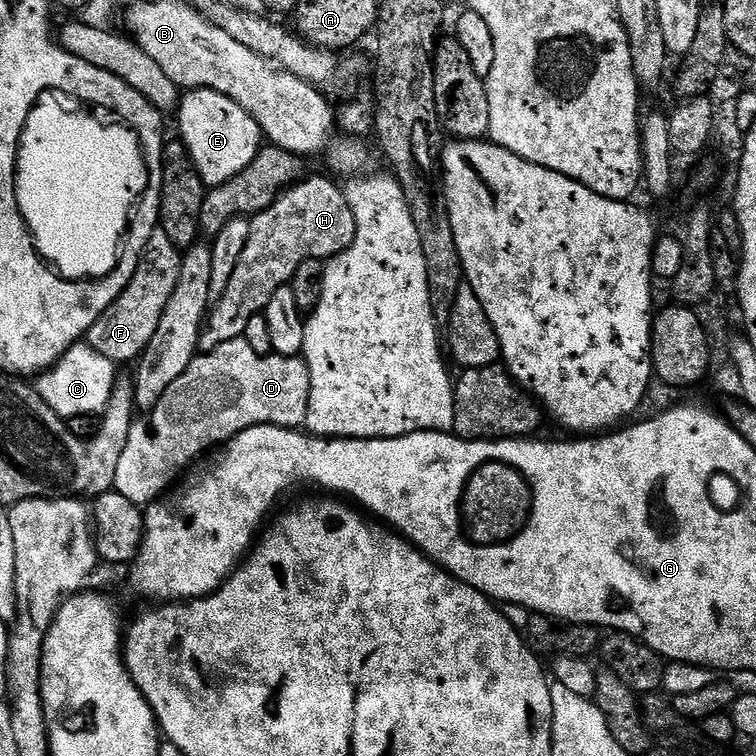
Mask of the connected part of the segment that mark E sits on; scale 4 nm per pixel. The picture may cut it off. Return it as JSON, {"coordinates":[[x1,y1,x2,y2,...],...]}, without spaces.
{"coordinates":[[194,88,181,95,176,108,181,141,187,146,205,187,225,184,246,168,260,152,264,135,254,118,233,99,209,88]]}

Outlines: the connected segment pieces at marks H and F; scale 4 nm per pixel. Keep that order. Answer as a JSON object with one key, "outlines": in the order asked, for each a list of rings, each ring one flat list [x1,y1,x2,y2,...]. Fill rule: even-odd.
{"outlines":[[[310,176,285,188,265,212,251,217,250,236,229,286,211,305,204,321,201,353,222,346,222,342,241,339,250,318,263,313,270,298,274,298,274,290,285,287,302,262,311,259,327,262,354,242,356,223,345,189,324,176]],[[157,226,150,234,150,242,134,270,134,278,122,290,122,294,94,322,89,330,86,343,98,354,106,354,106,358,124,366,127,360,139,361,140,355,146,350,150,338,154,338,154,330,158,330,158,322,162,322,162,310,166,310,166,302,170,302,170,294,174,294,174,286,178,286,180,273,181,249,166,238,166,234]]]}

